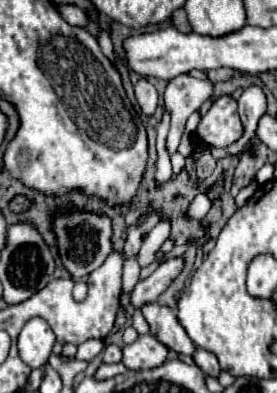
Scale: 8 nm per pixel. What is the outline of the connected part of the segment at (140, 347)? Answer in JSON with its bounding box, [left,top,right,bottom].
[122,335,168,371]

